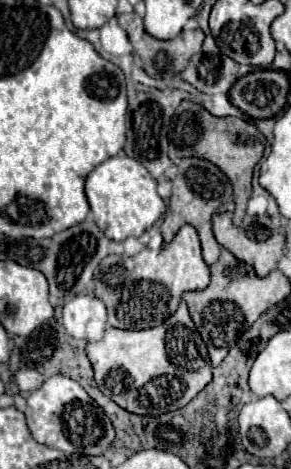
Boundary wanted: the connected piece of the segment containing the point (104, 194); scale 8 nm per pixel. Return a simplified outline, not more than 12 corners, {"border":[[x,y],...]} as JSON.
{"border":[[129,157],[85,181],[97,227],[141,237],[167,209],[157,181]]}

